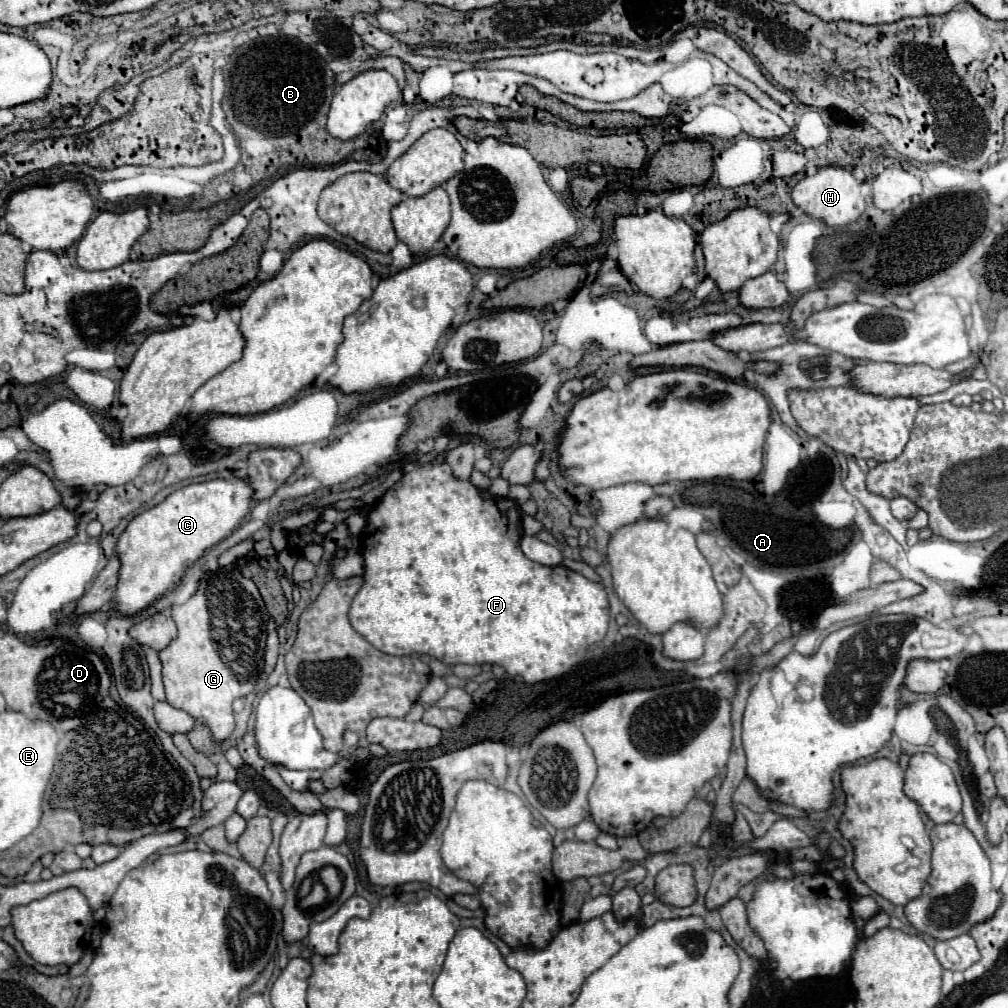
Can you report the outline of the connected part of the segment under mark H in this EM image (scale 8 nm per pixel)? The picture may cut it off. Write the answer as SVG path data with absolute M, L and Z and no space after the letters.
M822 167L816 175L798 181L792 189L792 201L806 215L824 221L830 227L846 227L860 219L864 213L864 193L862 185L854 179L850 167Z

